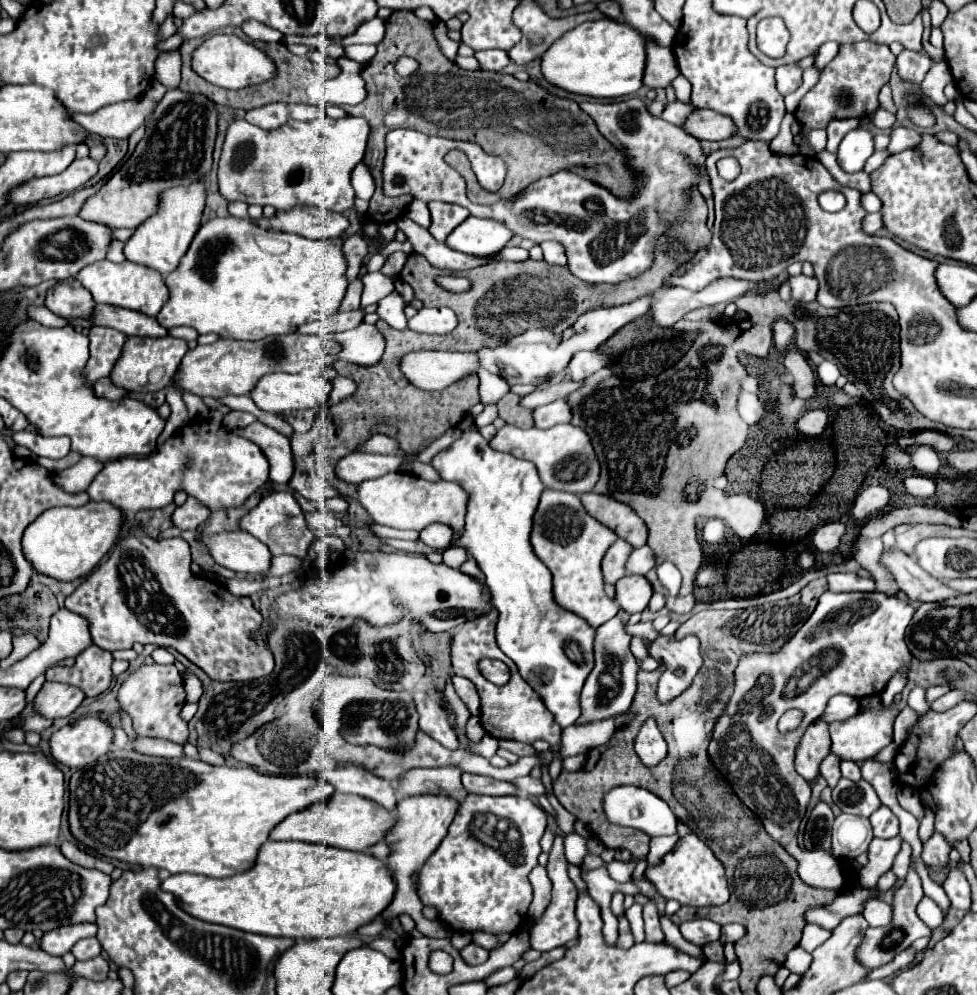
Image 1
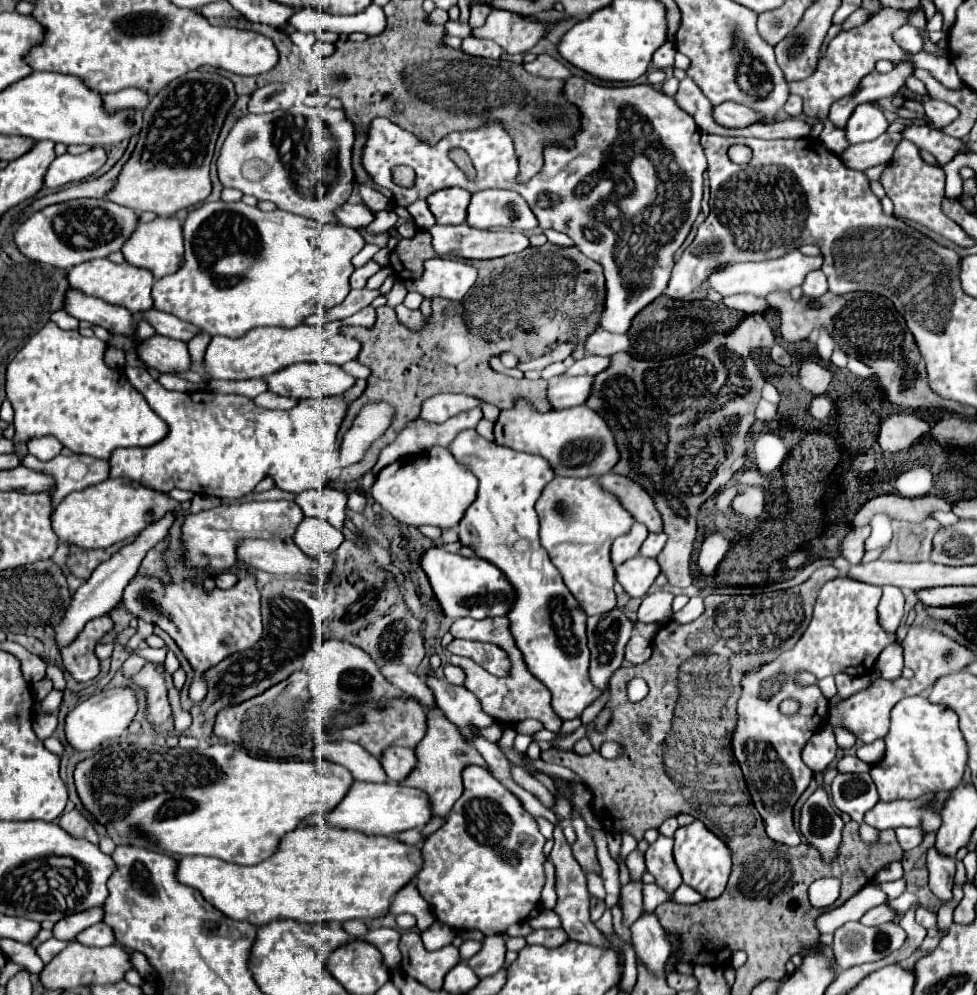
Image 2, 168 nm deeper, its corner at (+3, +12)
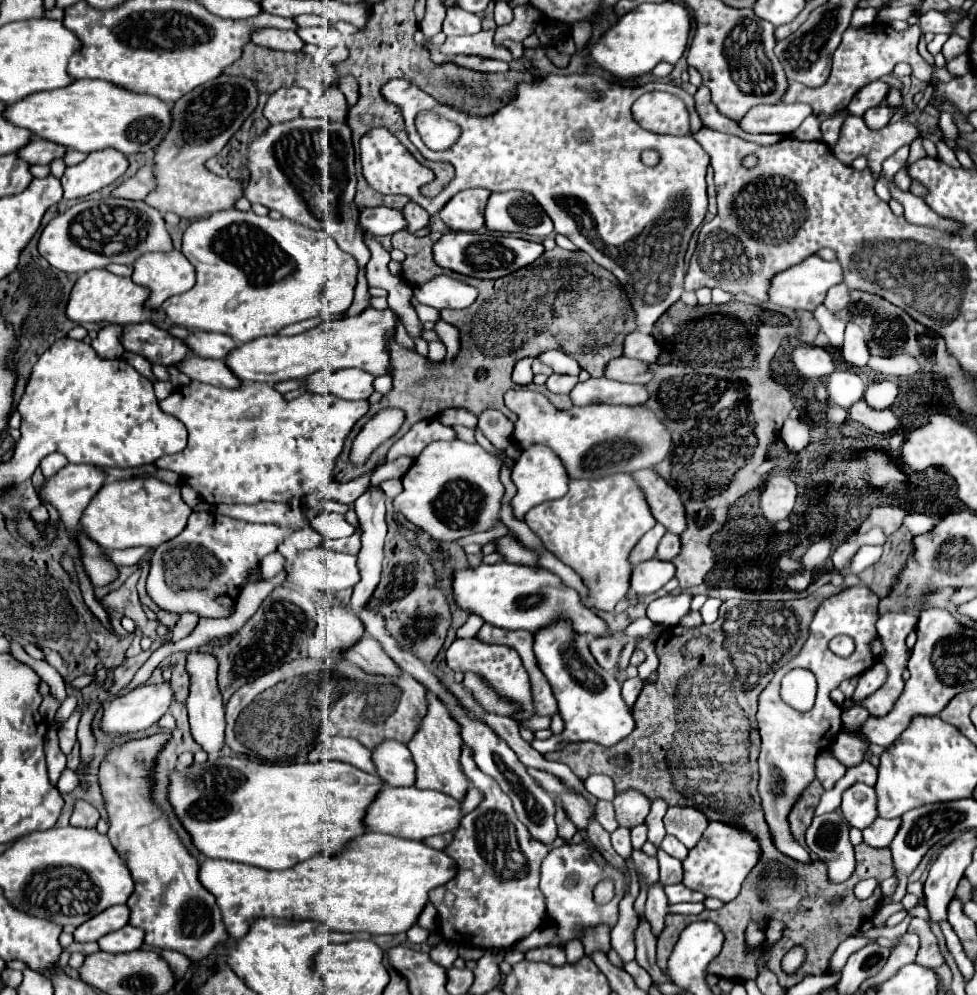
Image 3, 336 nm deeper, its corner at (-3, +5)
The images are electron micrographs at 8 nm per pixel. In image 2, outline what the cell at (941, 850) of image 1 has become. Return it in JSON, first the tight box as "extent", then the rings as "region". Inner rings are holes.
{"extent":[927,848,955,902],"region":[[[935,848],[927,850],[927,868],[929,868],[929,886],[931,892],[941,900],[949,902],[953,898],[953,880],[955,880],[955,860],[941,856]]]}

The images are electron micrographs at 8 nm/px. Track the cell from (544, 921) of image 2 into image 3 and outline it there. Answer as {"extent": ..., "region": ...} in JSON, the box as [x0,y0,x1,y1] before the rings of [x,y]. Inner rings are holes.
{"extent":[565,939,584,963],"region":[[[578,939],[567,942],[565,945],[565,952],[567,961],[569,963],[576,963],[584,955],[584,947],[582,942]]]}

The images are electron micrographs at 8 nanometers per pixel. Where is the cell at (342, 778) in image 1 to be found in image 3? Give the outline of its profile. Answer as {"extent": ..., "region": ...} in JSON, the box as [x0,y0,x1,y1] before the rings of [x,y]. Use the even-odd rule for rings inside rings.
{"extent":[309,737,377,775],"region":[[[329,737],[309,753],[309,761],[325,761],[325,759],[343,761],[355,765],[365,773],[377,775],[375,763],[371,759],[371,751],[363,747],[359,741],[353,741],[349,737]]]}

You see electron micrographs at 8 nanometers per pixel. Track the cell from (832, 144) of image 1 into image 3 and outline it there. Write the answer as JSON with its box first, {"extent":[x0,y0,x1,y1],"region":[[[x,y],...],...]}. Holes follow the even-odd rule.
{"extent":[847,81,891,117],"region":[[[873,81],[867,87],[863,87],[863,91],[855,93],[855,99],[851,99],[847,109],[851,115],[861,117],[869,107],[875,107],[881,101],[885,101],[889,91],[891,91],[891,85],[887,85],[885,81]]]}

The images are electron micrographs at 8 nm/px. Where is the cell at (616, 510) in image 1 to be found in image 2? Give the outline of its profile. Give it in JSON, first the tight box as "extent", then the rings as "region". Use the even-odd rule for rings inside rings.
{"extent":[601,472,663,532],"region":[[[607,472],[601,476],[601,486],[615,496],[619,496],[621,504],[631,512],[631,516],[637,522],[643,522],[649,532],[663,532],[663,520],[657,512],[653,498],[649,498],[649,492],[641,488],[641,484],[633,482],[631,478],[617,476],[615,472]]]}

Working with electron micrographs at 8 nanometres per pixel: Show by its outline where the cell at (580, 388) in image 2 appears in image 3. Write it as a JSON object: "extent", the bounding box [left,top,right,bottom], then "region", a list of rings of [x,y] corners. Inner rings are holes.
{"extent":[569,377,647,405],"region":[[[605,377],[589,379],[577,383],[569,393],[573,405],[641,405],[647,401],[647,391],[643,385],[629,385],[611,381]]]}

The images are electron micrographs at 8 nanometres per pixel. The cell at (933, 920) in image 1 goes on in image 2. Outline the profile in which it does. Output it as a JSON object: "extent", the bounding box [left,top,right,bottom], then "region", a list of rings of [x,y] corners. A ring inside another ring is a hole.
{"extent":[887,892,919,912],"region":[[[903,892],[899,898],[895,898],[895,900],[889,900],[887,902],[893,910],[897,910],[897,912],[907,912],[911,906],[917,906],[919,904],[919,900],[917,900],[917,896],[915,894],[911,894],[911,892]]]}

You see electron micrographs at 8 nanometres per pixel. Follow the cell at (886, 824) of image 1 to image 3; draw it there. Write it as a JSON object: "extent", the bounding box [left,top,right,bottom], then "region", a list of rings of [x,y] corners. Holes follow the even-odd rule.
{"extent":[863,817,901,847],"region":[[[877,817],[867,829],[863,829],[863,841],[871,847],[887,847],[901,827],[901,819]]]}

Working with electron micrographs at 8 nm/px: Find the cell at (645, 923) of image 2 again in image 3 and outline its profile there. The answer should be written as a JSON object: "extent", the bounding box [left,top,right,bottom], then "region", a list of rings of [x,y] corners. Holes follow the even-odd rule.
{"extent":[645,883,667,937],"region":[[[655,883],[649,887],[649,897],[647,897],[647,903],[645,903],[645,917],[651,925],[651,933],[655,937],[659,937],[665,929],[665,915],[667,915],[667,897],[663,893],[663,885],[661,883]]]}

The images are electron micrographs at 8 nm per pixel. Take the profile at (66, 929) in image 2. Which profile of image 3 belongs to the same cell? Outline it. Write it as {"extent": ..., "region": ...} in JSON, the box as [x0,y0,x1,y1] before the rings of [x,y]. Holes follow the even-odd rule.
{"extent":[73,905,127,943],"region":[[[119,905],[119,907],[111,907],[99,915],[95,915],[93,919],[89,919],[87,923],[79,925],[75,931],[73,931],[73,939],[77,943],[87,943],[87,941],[97,941],[99,937],[115,931],[115,929],[121,929],[125,923],[127,923],[127,905]]]}

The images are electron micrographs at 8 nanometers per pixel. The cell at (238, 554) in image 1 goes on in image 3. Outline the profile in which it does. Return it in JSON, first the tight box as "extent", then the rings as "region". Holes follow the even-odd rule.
{"extent":[285,547,359,591],"region":[[[329,547],[309,549],[293,561],[285,561],[285,573],[291,587],[311,591],[341,591],[359,581],[357,557],[337,553]]]}

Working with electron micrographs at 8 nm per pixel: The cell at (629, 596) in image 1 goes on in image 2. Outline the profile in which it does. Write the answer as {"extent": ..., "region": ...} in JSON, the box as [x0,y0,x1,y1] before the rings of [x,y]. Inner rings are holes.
{"extent":[615,556,659,598],"region":[[[635,556],[621,566],[615,568],[617,572],[617,582],[625,588],[625,592],[631,598],[641,598],[647,594],[655,578],[659,576],[659,564],[655,558],[645,558],[645,556]]]}

